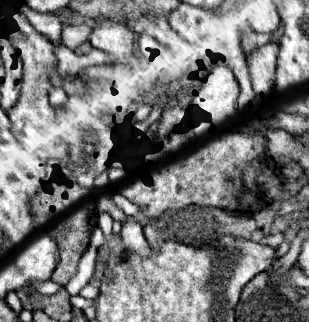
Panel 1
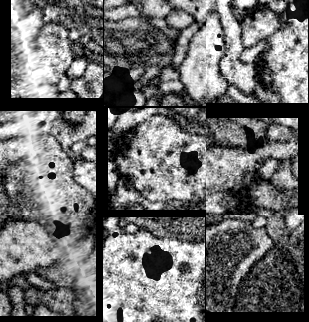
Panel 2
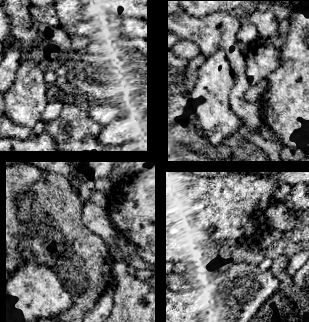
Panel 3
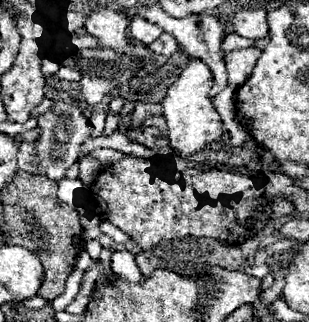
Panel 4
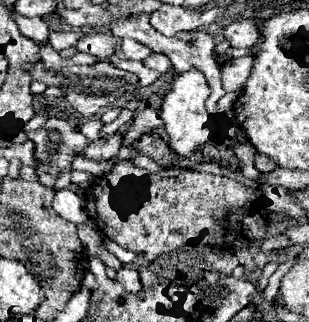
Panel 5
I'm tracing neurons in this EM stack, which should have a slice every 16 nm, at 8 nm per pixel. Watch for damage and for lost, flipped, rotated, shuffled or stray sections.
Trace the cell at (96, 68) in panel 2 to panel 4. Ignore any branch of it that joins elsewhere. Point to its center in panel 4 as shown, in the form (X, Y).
(62, 130)

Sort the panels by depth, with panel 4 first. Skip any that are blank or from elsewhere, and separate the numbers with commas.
4, 1, 5, 3, 2

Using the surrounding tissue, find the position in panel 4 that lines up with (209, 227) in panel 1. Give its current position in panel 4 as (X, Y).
(201, 256)

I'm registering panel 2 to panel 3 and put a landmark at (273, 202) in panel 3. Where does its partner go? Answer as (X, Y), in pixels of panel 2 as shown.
(258, 180)

